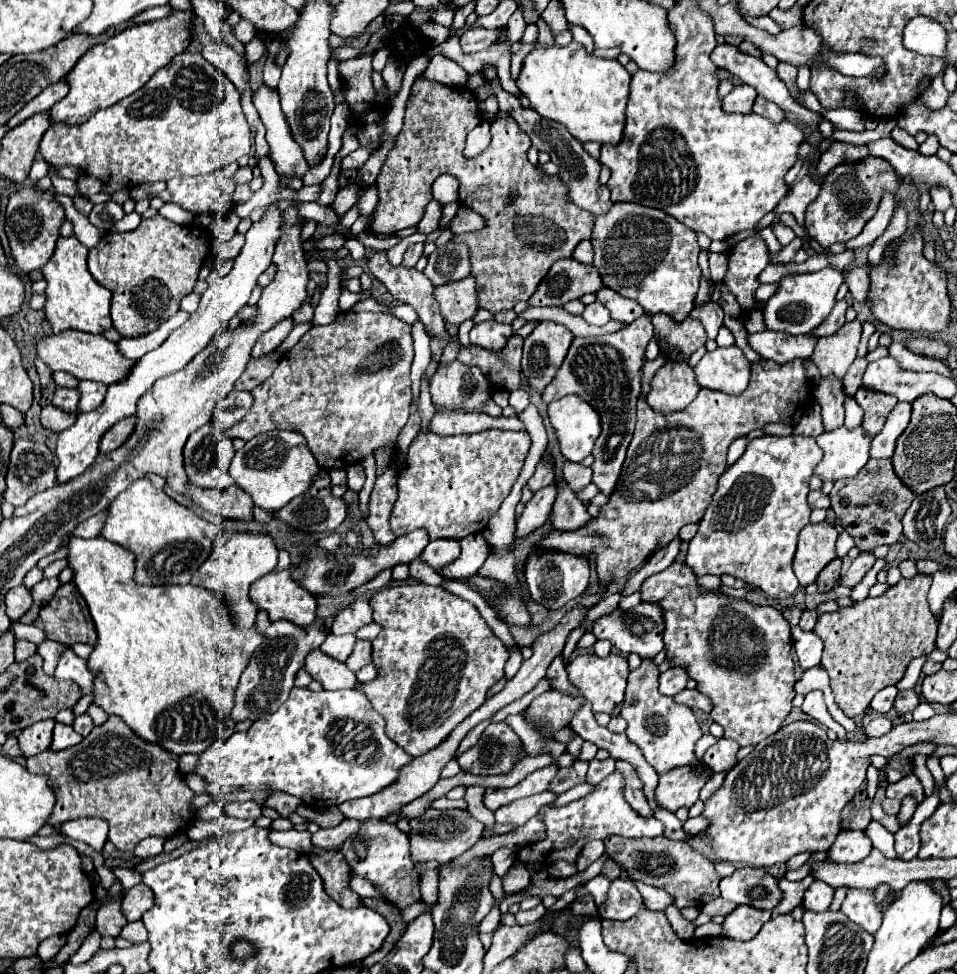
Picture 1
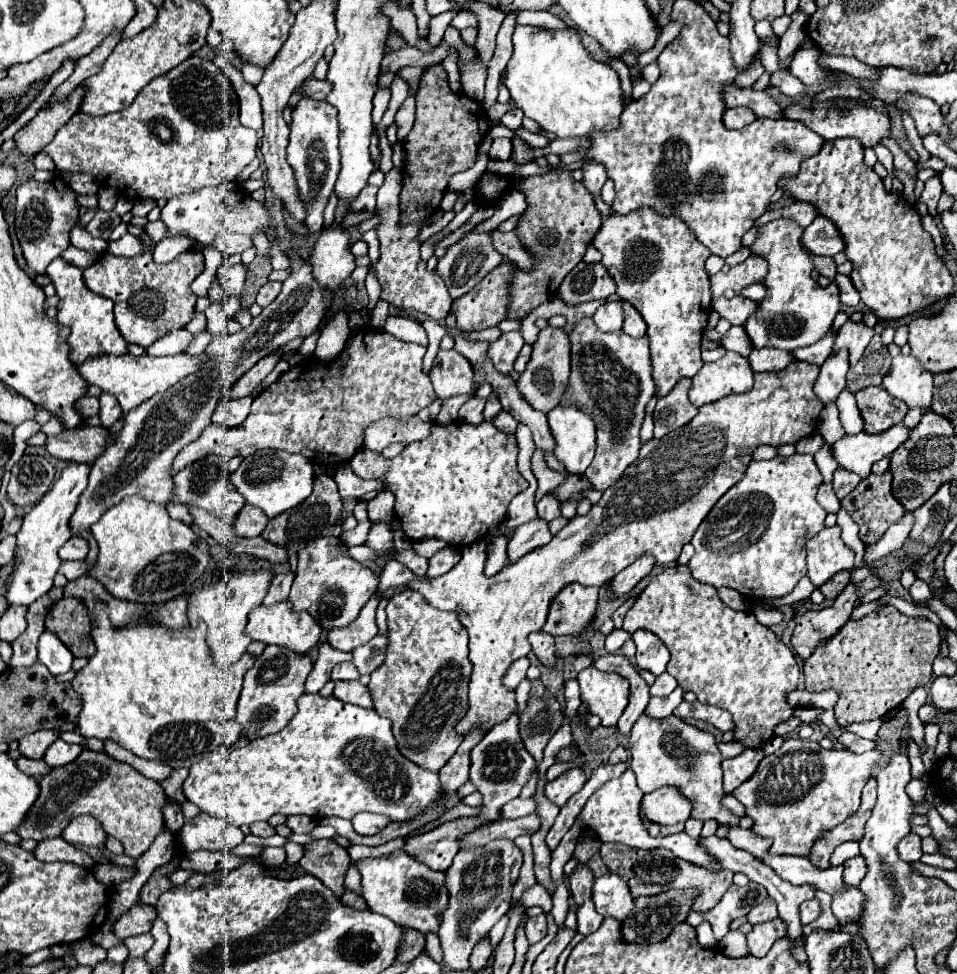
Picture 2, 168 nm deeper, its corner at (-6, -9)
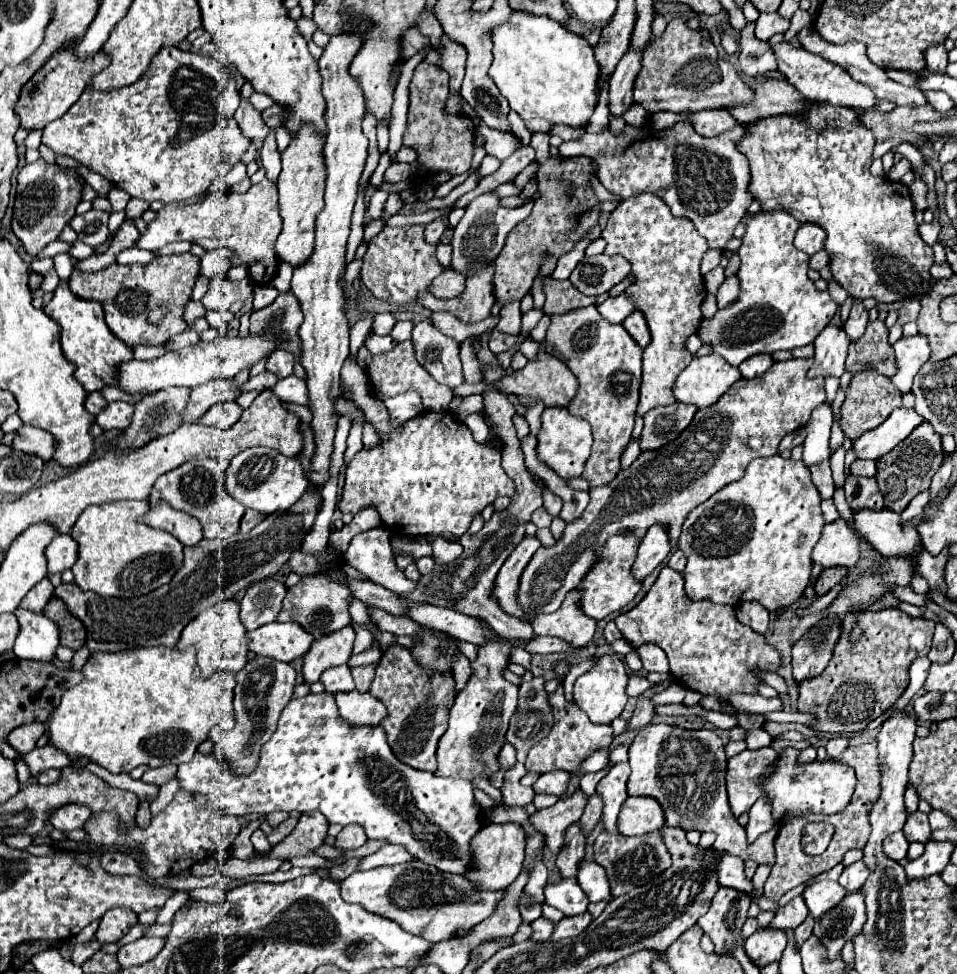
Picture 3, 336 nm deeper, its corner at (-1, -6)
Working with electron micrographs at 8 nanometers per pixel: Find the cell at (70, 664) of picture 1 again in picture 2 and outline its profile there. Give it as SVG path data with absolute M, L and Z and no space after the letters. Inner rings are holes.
M43 632L39 638L37 650L39 650L39 662L45 664L53 676L73 670L73 666L71 666L73 654L55 634Z

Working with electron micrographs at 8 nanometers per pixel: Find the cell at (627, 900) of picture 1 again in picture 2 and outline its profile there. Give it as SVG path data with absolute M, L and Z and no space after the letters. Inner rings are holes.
M607 872L605 876L595 880L593 902L601 916L609 916L619 922L623 922L635 908L635 900L627 890L627 884L613 872Z

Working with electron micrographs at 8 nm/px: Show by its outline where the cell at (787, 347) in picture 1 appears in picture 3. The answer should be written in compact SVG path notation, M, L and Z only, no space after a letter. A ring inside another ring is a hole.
M754 355L754 357L746 359L746 363L742 363L738 367L738 371L744 379L754 379L754 377L760 377L772 363L774 361L770 359L770 355Z

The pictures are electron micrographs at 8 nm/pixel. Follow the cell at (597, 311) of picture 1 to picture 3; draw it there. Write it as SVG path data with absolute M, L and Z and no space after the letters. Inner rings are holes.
M622 293L618 297L608 297L604 303L598 305L598 311L606 321L622 323L628 315L632 315L636 311L636 305L626 293Z

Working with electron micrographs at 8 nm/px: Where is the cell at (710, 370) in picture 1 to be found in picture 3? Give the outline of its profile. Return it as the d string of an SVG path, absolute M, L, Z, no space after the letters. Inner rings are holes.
M716 355L694 357L690 365L676 377L672 391L676 401L692 403L698 409L706 409L714 405L716 399L724 395L728 387L738 379L738 369L730 367Z

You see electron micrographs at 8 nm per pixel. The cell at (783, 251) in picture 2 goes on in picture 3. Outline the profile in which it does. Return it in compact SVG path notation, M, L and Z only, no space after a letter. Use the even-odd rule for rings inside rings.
M770 211L770 213L756 213L746 221L746 233L740 245L740 295L734 303L718 309L712 319L702 319L696 335L702 339L702 345L710 345L714 355L720 355L732 367L738 367L744 359L756 353L774 353L780 349L794 349L804 347L816 339L816 335L830 323L838 305L826 291L818 291L814 281L808 279L808 255L794 247L794 235L800 227L792 215L786 211Z

